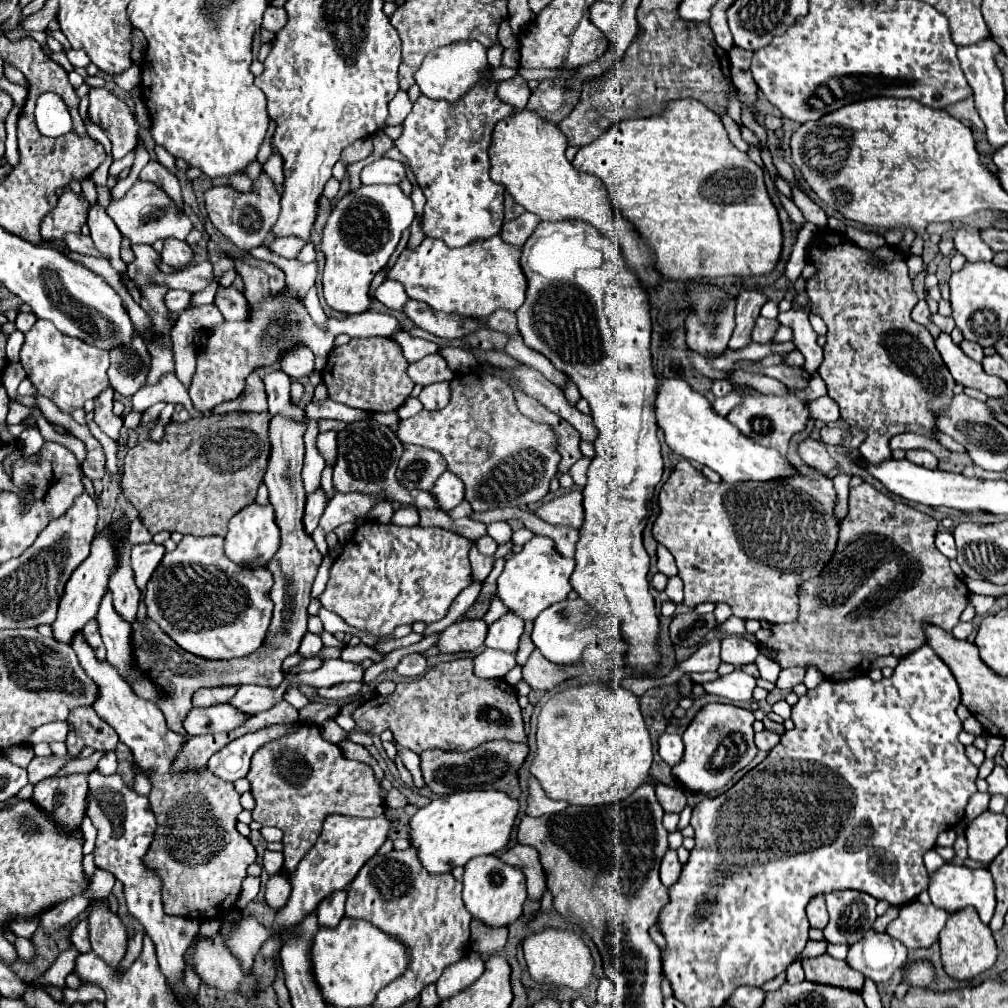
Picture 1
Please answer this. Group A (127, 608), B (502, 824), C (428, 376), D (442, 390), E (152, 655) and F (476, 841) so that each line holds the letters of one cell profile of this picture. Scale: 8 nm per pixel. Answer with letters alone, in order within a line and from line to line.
A
B F
C
D
E

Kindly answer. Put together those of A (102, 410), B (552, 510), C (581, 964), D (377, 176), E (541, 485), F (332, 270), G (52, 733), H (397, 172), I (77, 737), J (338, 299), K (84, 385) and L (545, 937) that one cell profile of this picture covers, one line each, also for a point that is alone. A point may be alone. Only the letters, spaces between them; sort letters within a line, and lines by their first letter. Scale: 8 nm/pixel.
A
B
C L
D H
E
F J
G
I
K

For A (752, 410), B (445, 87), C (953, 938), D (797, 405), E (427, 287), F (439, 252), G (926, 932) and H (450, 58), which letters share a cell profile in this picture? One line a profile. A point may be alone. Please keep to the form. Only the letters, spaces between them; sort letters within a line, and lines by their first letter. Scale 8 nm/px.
A D
B H
C
E F
G

